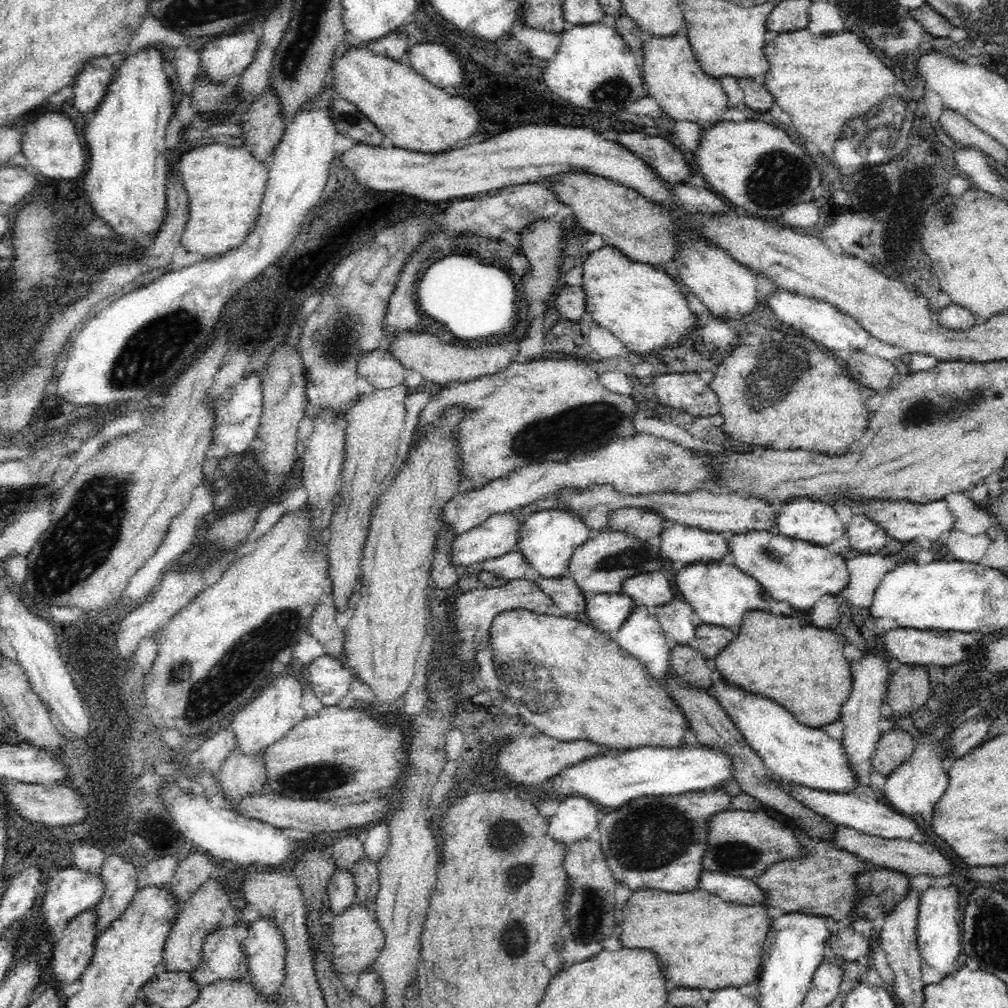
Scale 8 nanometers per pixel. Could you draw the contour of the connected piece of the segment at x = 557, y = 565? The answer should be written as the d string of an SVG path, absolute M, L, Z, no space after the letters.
M552 508L535 511L527 516L524 520L518 549L528 557L531 574L551 579L566 577L570 574L569 568L574 551L591 537L591 528L580 513Z

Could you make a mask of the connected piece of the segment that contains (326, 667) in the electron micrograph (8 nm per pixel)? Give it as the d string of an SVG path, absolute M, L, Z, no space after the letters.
M328 653L320 656L304 667L304 670L297 670L298 675L313 687L313 694L321 700L321 707L336 706L353 687L354 677L348 670L344 661Z

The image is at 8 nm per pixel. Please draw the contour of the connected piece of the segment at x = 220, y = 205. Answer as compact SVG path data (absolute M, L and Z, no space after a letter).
M221 143L194 145L192 150L178 157L191 200L190 220L181 244L204 258L215 258L246 243L248 235L263 219L270 165L242 145Z

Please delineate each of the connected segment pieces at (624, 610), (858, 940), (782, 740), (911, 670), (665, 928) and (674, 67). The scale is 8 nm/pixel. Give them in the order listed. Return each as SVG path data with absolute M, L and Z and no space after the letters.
M622 591L587 595L586 615L598 629L613 635L638 606L634 596Z
M853 927L842 928L838 932L828 932L826 944L832 948L836 958L841 961L856 961L861 955L871 955L871 944Z
M722 680L718 686L708 690L722 703L726 712L742 731L748 745L758 752L766 767L782 784L798 784L817 791L850 794L862 790L863 776L856 769L855 761L848 757L847 746L834 733L828 733L795 719L795 716L780 704L764 697L745 694L728 686Z
M901 665L891 673L887 685L887 701L893 714L908 715L926 704L930 696L928 665Z
M640 888L634 890L629 898L630 900L625 900L626 904L622 908L620 944L622 948L644 948L654 952L662 976L666 980L682 988L708 988L714 992L728 987L738 989L744 984L756 983L760 974L763 948L768 940L767 932L773 923L764 906L753 907L724 902L720 896L706 890L676 894L656 888Z
M626 16L615 20L615 29L624 37L632 51L643 51L643 84L646 93L656 100L663 113L670 114L675 121L696 123L704 131L724 121L724 114L733 107L728 94L722 88L720 77L712 76L701 68L685 31L667 39L647 37Z

